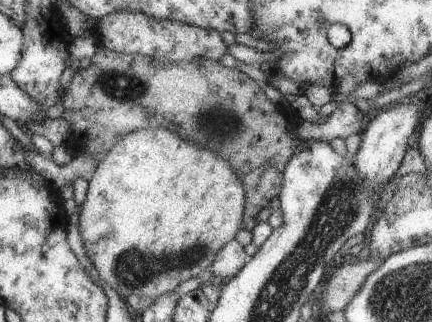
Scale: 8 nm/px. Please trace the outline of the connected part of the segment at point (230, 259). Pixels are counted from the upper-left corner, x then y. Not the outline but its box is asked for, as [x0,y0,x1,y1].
[209,240,251,279]

